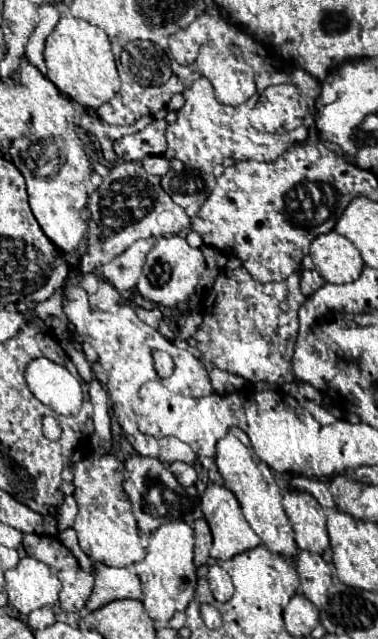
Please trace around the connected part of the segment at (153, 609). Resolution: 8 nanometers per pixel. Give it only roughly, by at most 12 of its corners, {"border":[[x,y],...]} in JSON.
{"border":[[183,520],[147,534],[135,568],[143,606],[167,622],[197,588],[195,532]]}

